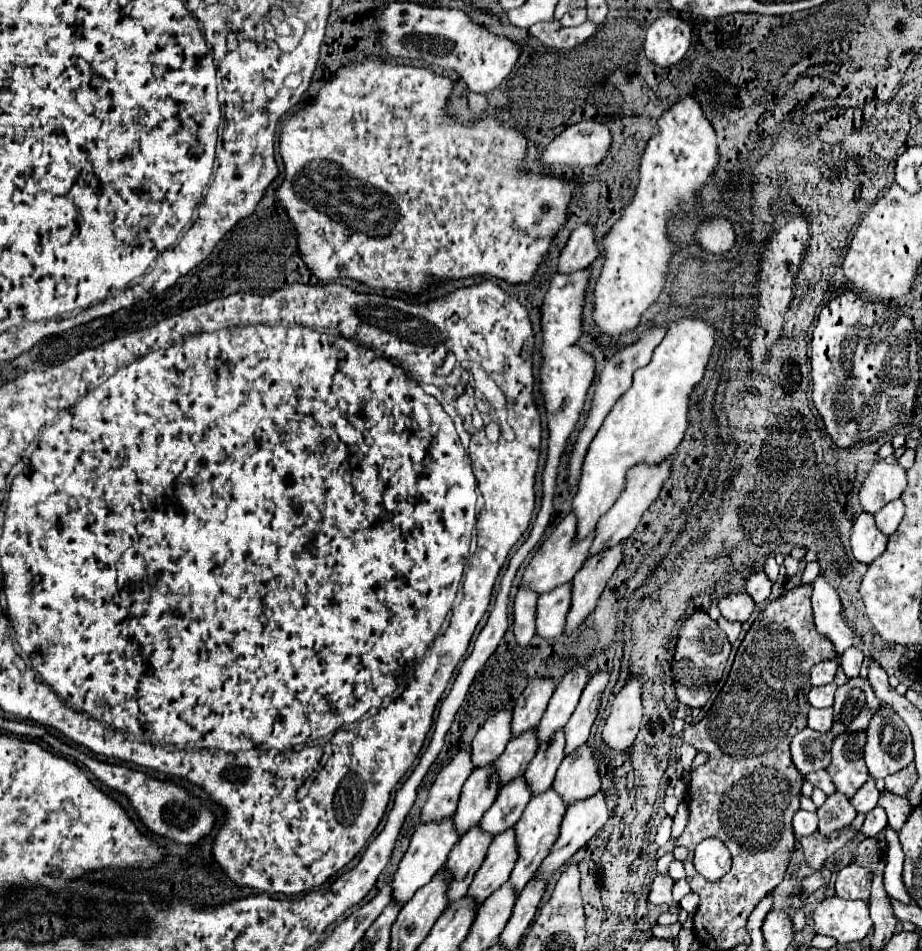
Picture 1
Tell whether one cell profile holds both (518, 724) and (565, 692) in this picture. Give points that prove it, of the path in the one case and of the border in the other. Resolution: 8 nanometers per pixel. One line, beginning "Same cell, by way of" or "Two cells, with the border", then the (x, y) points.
Two cells, with the border (536, 731), (536, 727), (539, 725), (549, 705), (549, 700), (555, 691), (557, 683)

